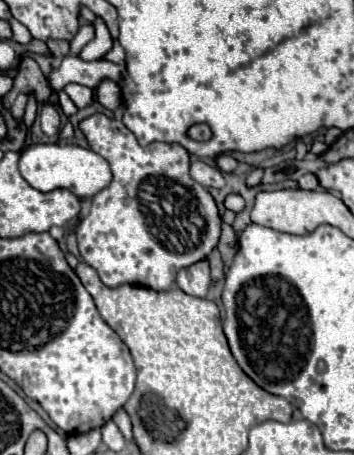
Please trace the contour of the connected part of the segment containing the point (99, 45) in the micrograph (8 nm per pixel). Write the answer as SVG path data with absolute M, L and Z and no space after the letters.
M97 17L97 19L93 21L93 25L95 25L95 39L89 41L89 43L81 49L81 53L79 53L79 57L81 57L83 61L95 61L95 59L103 57L103 55L111 49L111 41L107 41L109 31L107 31L105 21L103 21L101 17Z

